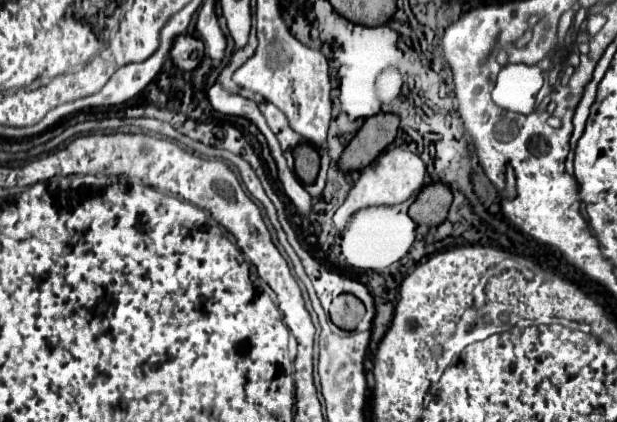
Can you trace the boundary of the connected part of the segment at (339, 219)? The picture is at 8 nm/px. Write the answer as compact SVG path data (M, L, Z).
M390 148L386 154L382 154L376 162L376 166L368 166L364 174L358 178L358 182L352 186L346 202L336 210L334 214L334 224L338 230L346 226L346 222L360 210L368 206L382 206L382 204L400 204L406 202L414 196L420 194L420 190L426 184L426 164L422 158L414 152L400 150L400 148Z

